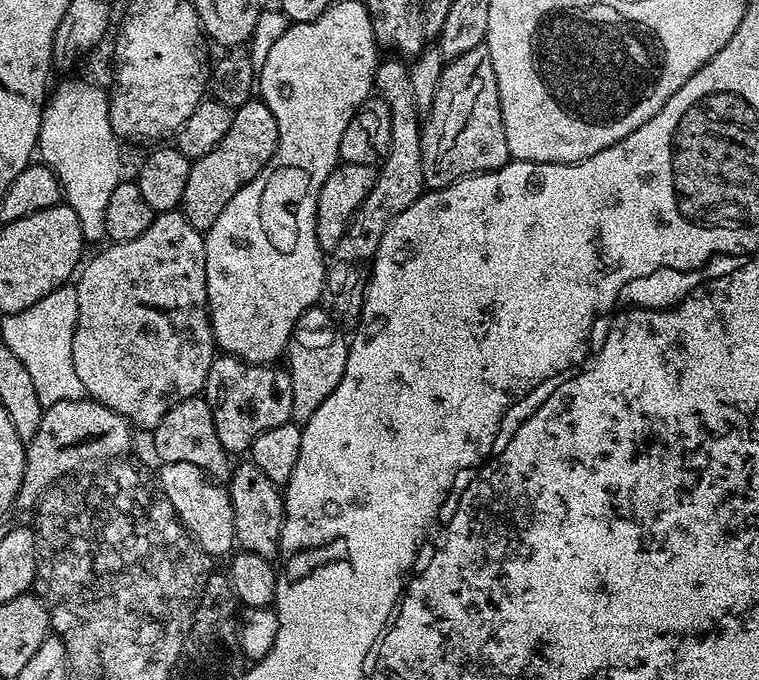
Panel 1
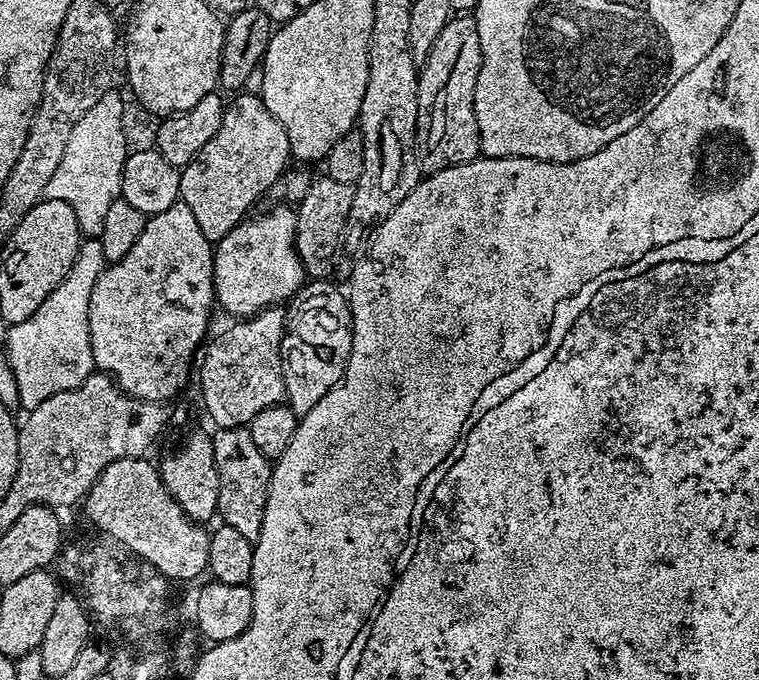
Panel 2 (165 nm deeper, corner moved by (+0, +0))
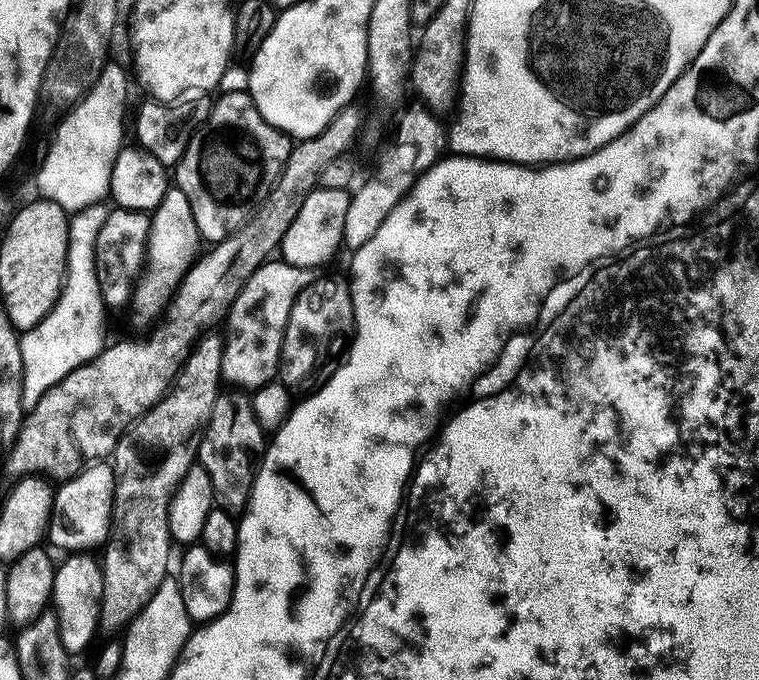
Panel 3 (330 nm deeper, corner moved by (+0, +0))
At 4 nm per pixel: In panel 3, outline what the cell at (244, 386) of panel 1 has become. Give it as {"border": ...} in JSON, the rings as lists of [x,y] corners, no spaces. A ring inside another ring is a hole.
{"border":[[[282,258],[269,259],[261,268],[254,270],[254,274],[250,274],[246,286],[242,286],[238,298],[234,298],[226,317],[228,332],[223,333],[224,353],[220,375],[227,383],[229,380],[237,384],[232,386],[240,390],[255,390],[277,379],[290,310],[298,294],[306,290],[313,279],[313,269],[295,268]]]}

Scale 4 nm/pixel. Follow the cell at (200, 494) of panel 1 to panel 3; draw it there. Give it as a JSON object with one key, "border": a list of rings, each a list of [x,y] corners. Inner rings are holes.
{"border":[[[92,462],[80,469],[77,476],[63,481],[55,489],[52,498],[52,513],[48,519],[46,540],[53,549],[65,548],[68,554],[80,554],[92,547],[103,545],[108,539],[108,530],[112,527],[112,495],[116,489],[116,474],[113,465],[108,462]]]}

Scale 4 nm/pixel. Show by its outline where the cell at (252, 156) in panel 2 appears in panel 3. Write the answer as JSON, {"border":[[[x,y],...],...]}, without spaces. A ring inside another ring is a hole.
{"border":[[[247,91],[228,92],[217,98],[216,105],[208,112],[208,121],[189,135],[186,150],[174,165],[175,187],[186,194],[186,202],[190,202],[190,210],[194,210],[194,222],[205,241],[224,240],[248,223],[252,213],[264,203],[268,191],[275,186],[292,146],[289,137],[262,118]]]}

